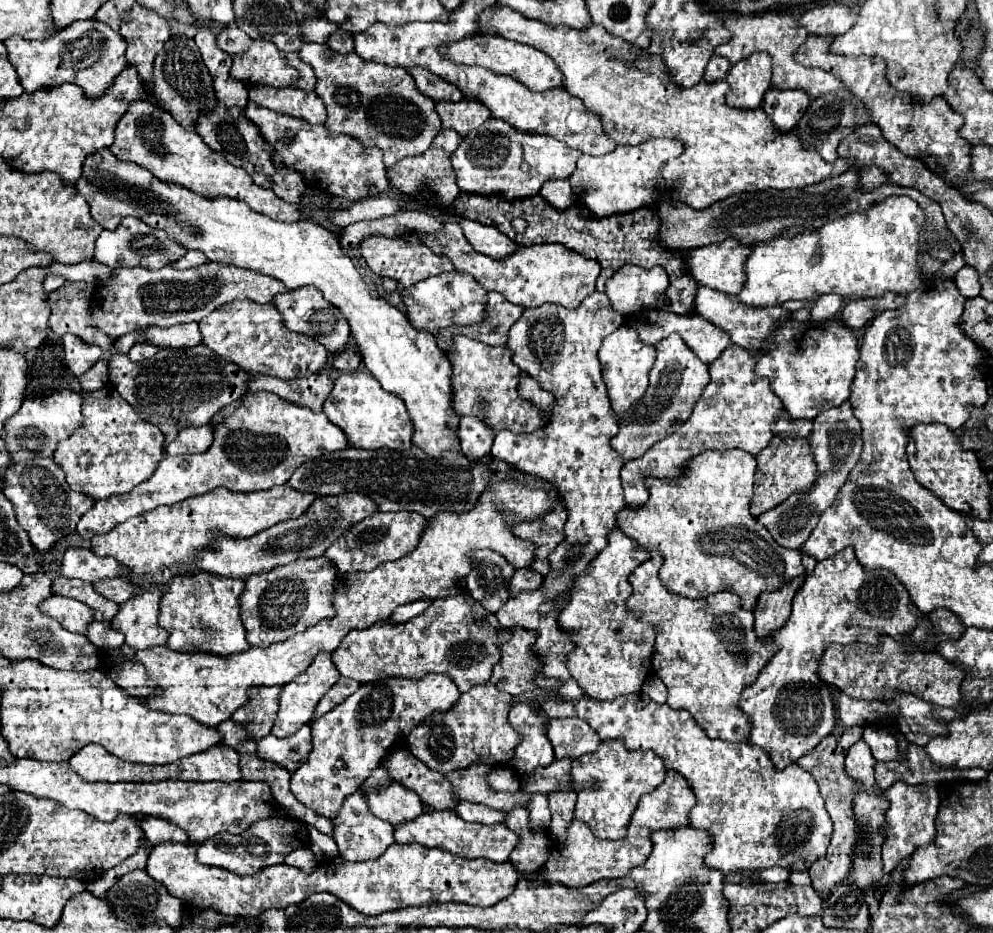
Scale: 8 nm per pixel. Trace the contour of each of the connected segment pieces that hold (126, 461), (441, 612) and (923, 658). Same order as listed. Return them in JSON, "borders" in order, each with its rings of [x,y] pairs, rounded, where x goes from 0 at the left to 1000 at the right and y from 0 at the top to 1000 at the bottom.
{"borders":[[[[112,411],[96,421],[84,421],[84,428],[86,451],[67,473],[59,475],[53,492],[65,505],[69,522],[80,528],[94,535],[130,528],[136,520],[156,507],[162,494],[162,477],[166,468],[160,458],[142,451],[132,434],[116,421]]],[[[462,636],[462,640],[436,644],[432,653],[408,668],[394,668],[390,663],[372,674],[349,678],[343,691],[333,700],[333,706],[343,726],[362,732],[376,732],[382,730],[382,726],[424,728],[430,721],[446,721],[468,743],[492,730],[494,717],[503,708],[503,687],[515,683],[513,676],[503,676],[501,672],[496,657],[490,657],[474,638]]],[[[891,683],[887,691],[873,691],[873,689],[857,689],[857,691],[835,691],[827,713],[825,726],[847,738],[859,749],[869,751],[893,751],[899,749],[903,741],[917,743],[930,751],[936,751],[946,758],[960,758],[968,760],[968,764],[976,764],[970,760],[970,745],[968,745],[968,730],[972,721],[956,711],[946,700],[927,700],[927,698],[913,698],[909,691]]]]}

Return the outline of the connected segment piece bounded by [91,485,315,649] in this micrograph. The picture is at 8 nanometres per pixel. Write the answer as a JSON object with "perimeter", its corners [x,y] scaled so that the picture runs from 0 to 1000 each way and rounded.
{"perimeter":[[[281,520],[277,524],[269,524],[269,526],[255,526],[255,528],[233,528],[229,524],[215,524],[212,528],[200,531],[200,533],[192,533],[188,537],[180,537],[176,541],[168,541],[168,543],[158,543],[152,550],[144,550],[136,556],[128,556],[120,563],[116,563],[110,571],[106,573],[98,573],[92,580],[92,588],[96,595],[100,597],[116,597],[120,601],[120,606],[130,608],[132,610],[132,627],[136,629],[136,638],[122,648],[120,657],[114,661],[112,670],[122,676],[126,681],[126,689],[132,691],[134,696],[150,696],[156,691],[166,691],[168,687],[168,676],[160,672],[158,661],[160,661],[160,642],[166,633],[166,627],[172,625],[172,621],[176,616],[182,614],[182,608],[188,606],[188,601],[194,601],[194,593],[196,588],[215,588],[217,586],[217,578],[219,576],[237,576],[237,578],[247,578],[253,576],[265,567],[275,565],[277,561],[289,558],[289,556],[297,556],[301,552],[305,552],[309,548],[309,543],[315,539],[317,531],[309,531],[309,528],[301,528],[297,524],[293,524],[291,520]]]}

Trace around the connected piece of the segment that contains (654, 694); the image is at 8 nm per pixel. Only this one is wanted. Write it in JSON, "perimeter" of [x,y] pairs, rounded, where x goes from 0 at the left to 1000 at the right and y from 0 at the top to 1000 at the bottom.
{"perimeter":[[[654,726],[648,732],[648,743],[654,745],[660,753],[670,753],[670,749],[672,749],[672,736],[664,726]]]}

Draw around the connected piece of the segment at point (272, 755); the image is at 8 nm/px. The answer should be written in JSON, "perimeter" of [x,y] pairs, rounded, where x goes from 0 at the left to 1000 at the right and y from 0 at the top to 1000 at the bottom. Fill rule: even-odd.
{"perimeter":[[[309,777],[301,781],[297,788],[287,790],[287,792],[269,788],[259,794],[259,809],[267,816],[285,820],[291,829],[295,829],[305,816],[311,814],[311,807],[315,803],[313,792],[315,792],[313,781]]]}

